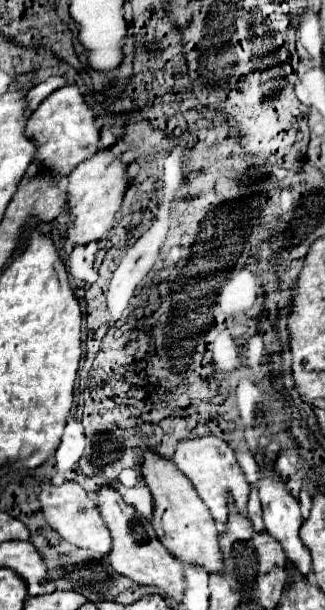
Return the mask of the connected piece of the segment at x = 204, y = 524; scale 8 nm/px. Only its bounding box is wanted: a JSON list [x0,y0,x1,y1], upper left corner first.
[142,449,222,571]

